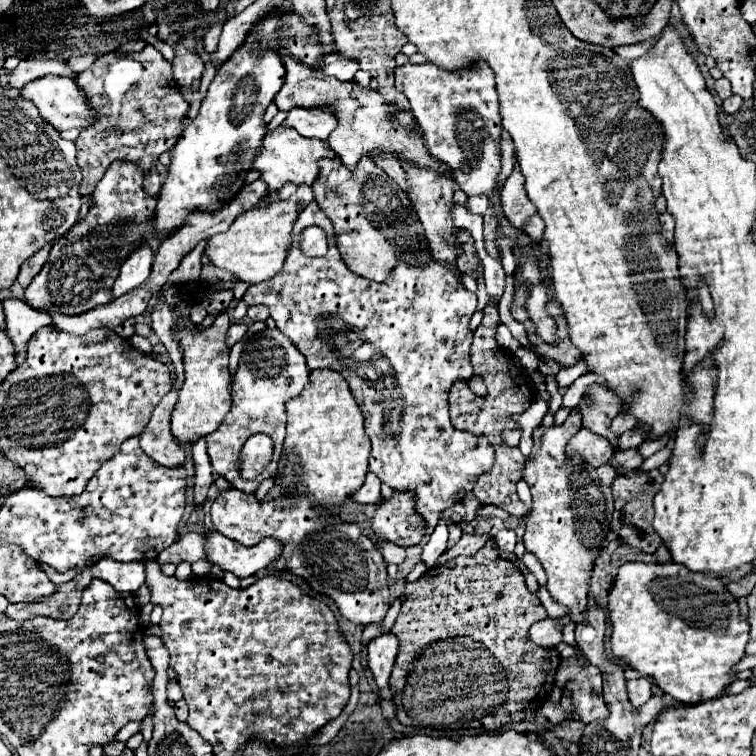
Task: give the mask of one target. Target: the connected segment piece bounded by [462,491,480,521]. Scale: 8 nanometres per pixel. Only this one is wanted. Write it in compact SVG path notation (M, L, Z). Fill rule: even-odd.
M471 491L465 495L462 503L466 509L466 519L468 521L472 520L475 517L476 510L480 506L479 501L477 501L475 495Z

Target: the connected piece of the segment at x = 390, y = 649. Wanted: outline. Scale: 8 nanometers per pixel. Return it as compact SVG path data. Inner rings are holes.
M383 633L369 643L369 649L367 649L369 651L369 657L367 657L369 669L371 669L379 689L389 685L389 675L391 675L391 669L395 663L397 647L399 647L399 641L393 633Z

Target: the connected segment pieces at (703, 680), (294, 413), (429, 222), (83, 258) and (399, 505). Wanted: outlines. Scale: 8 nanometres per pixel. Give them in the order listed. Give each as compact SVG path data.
M623 563L609 589L607 609L613 625L613 657L637 669L643 677L651 677L663 693L679 703L699 703L723 695L725 687L733 681L729 671L745 655L745 645L749 641L749 623L739 621L739 605L721 577L691 573L685 565L677 563Z
M315 369L309 373L309 379L311 383L307 385L307 389L299 397L293 397L285 403L287 437L283 443L283 455L279 461L277 479L275 485L269 489L269 495L289 497L289 499L299 495L311 495L319 507L333 509L333 507L341 507L343 501L363 485L365 475L369 471L367 459L369 459L371 443L363 429L363 415L359 411L359 405L353 399L345 379L331 369Z
M405 167L405 177L409 179L409 199L413 201L413 207L419 215L419 221L425 229L425 237L431 245L433 255L443 261L443 263L451 263L455 265L455 257L457 257L457 249L455 245L455 231L457 227L453 225L453 221L449 219L449 209L453 205L453 187L455 181L451 179L451 175L437 175L437 171L425 171L425 167Z
M119 159L109 165L93 191L93 203L87 217L77 221L67 235L53 243L45 267L25 289L25 301L31 307L49 313L77 315L113 299L111 289L121 263L125 263L137 247L155 239L153 217L157 197L143 191L143 177L145 171L141 171L137 163Z
M393 493L391 499L385 499L375 517L373 517L373 531L379 541L393 541L397 545L409 547L421 541L417 533L417 525L425 525L421 517L415 515L415 499L411 493Z

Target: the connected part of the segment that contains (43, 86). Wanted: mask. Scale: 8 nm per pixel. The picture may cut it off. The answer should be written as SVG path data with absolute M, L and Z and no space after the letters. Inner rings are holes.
M45 75L45 77L35 79L29 85L25 85L21 89L21 95L25 99L31 99L35 103L35 107L39 109L41 117L59 131L65 131L65 129L71 129L71 127L83 129L83 127L93 125L93 119L97 119L97 111L93 111L93 107L89 107L89 99L85 99L85 91L81 91L75 85L75 81L69 79L69 77Z

